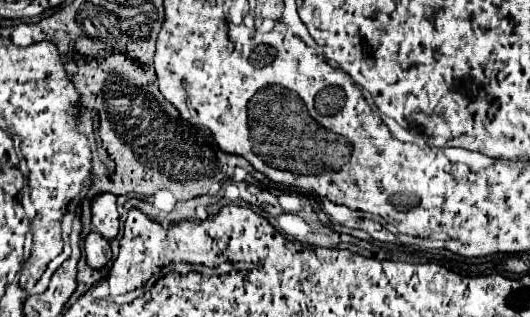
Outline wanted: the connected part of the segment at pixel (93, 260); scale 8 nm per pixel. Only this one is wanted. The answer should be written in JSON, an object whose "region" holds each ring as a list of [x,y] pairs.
{"region":[[[95,231],[89,233],[87,239],[85,239],[85,257],[87,257],[89,267],[93,267],[93,269],[107,267],[107,263],[111,261],[109,241]]]}

